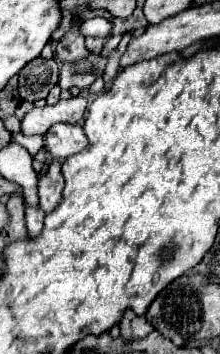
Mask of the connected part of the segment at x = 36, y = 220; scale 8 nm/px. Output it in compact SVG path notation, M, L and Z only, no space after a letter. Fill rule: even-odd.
M24 203L24 213L28 219L28 235L36 237L42 231L42 221L44 221L44 211L40 207L30 207L28 203Z

